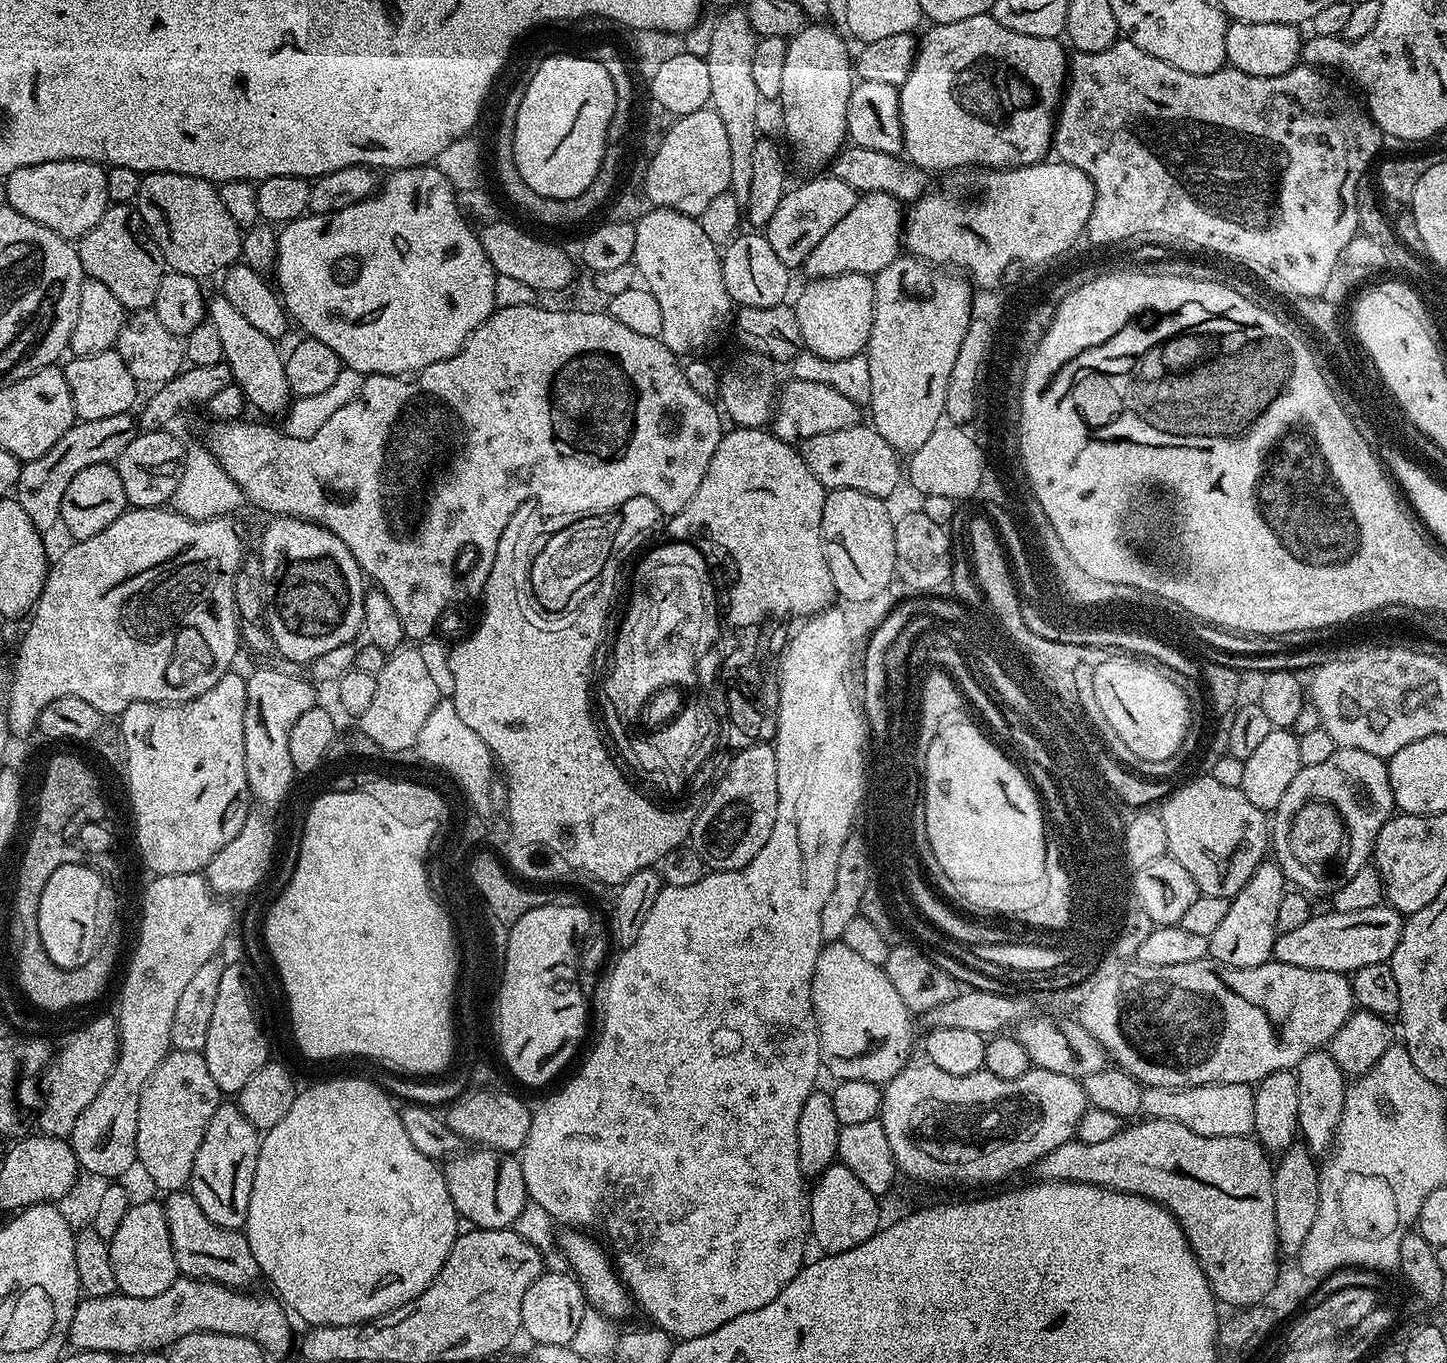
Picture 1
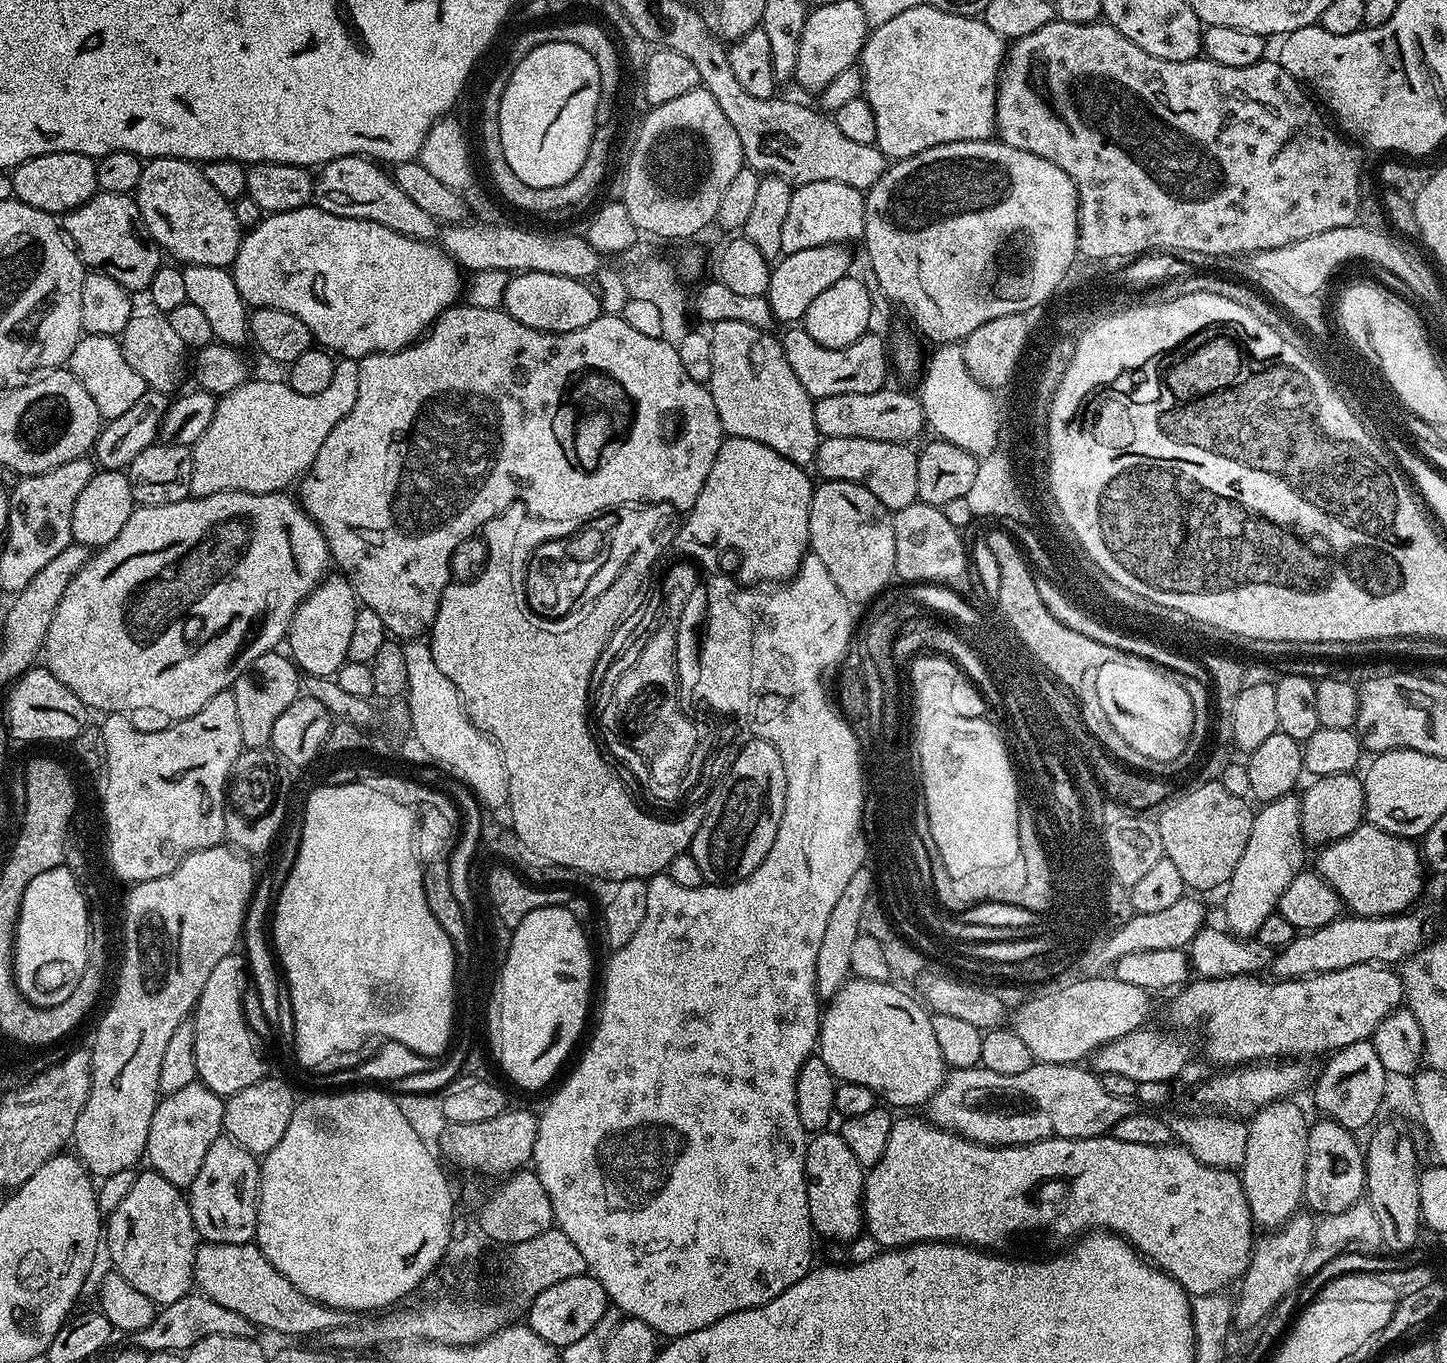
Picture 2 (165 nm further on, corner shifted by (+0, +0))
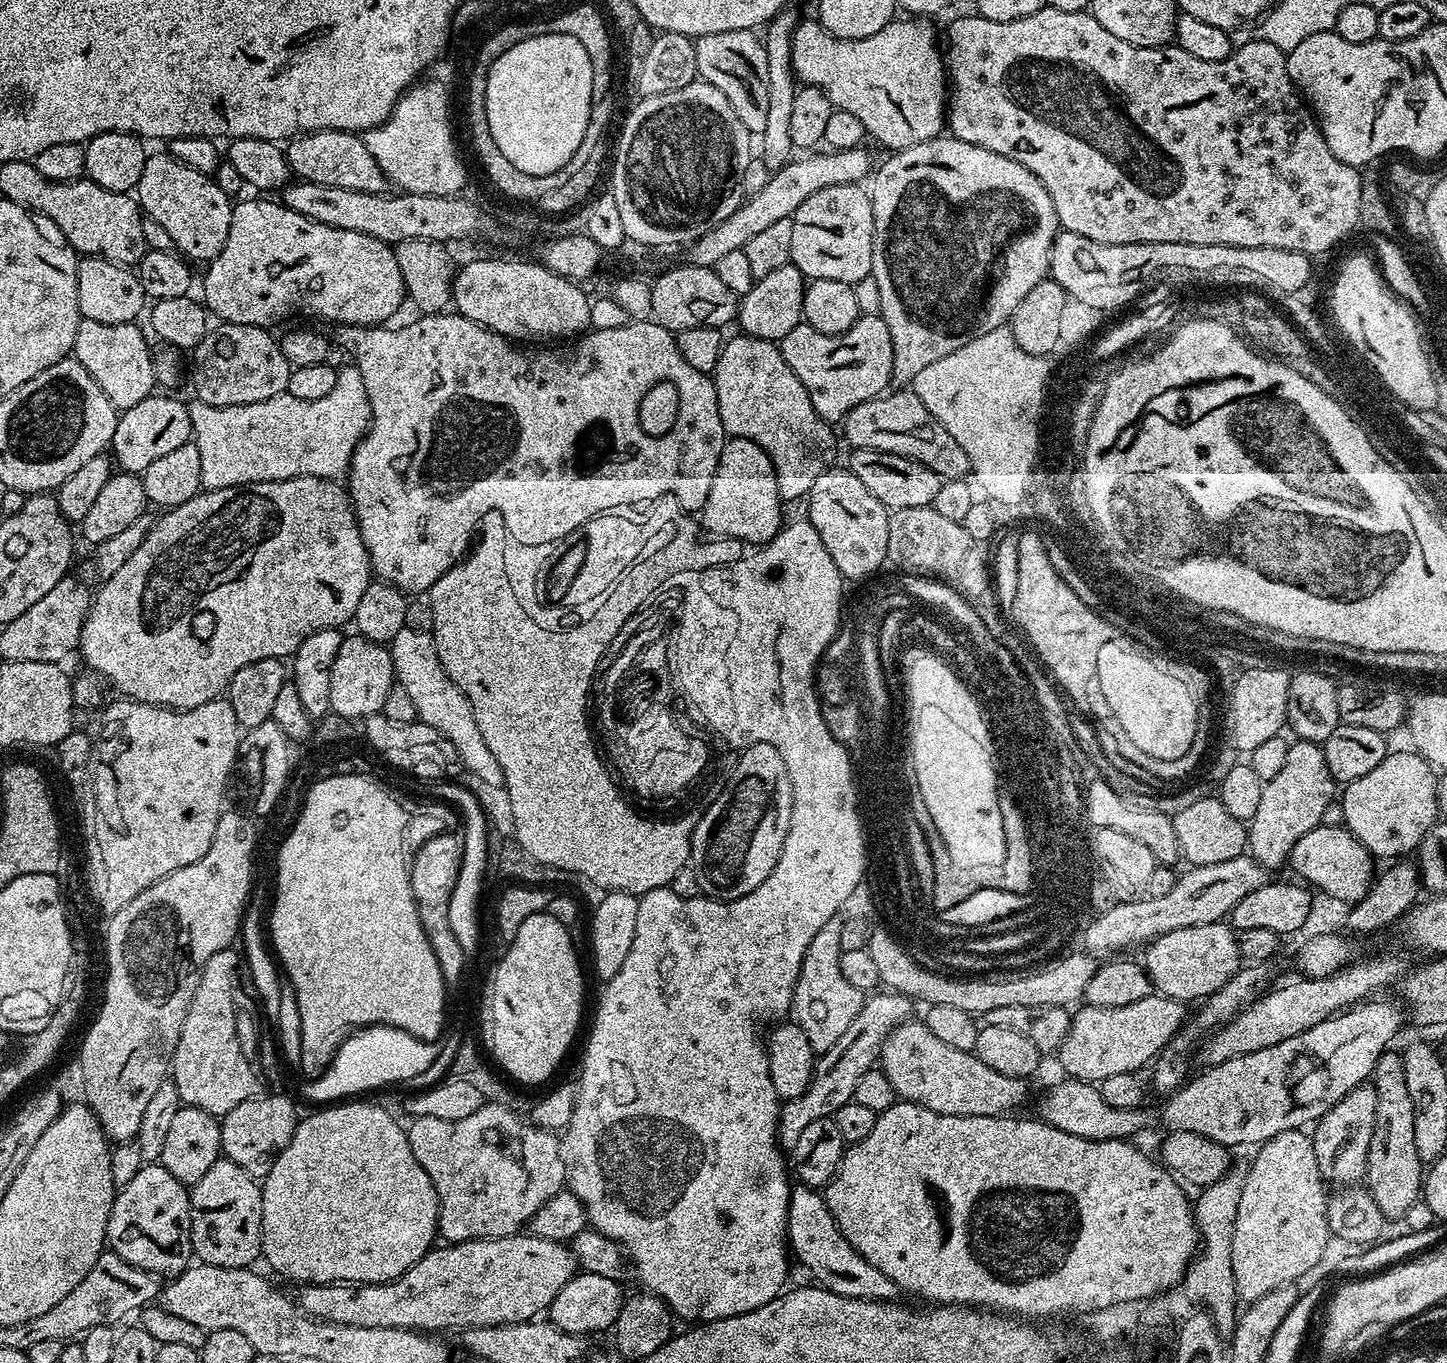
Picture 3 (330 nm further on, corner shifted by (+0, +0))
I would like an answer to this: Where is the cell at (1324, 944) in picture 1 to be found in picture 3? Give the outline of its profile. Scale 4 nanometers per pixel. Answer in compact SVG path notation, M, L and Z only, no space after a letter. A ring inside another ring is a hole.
M1227 923L1207 924L1206 926L1186 926L1182 930L1170 930L1170 934L1157 936L1147 945L1148 953L1142 956L1142 963L1148 970L1148 976L1152 980L1153 989L1159 995L1168 996L1172 1000L1189 1002L1188 1000L1203 1001L1212 996L1230 978L1235 976L1242 967L1240 951L1236 945L1236 932Z

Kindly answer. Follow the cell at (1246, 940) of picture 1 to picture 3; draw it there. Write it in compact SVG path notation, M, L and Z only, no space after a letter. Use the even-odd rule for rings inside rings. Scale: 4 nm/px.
M1309 740L1289 743L1286 763L1274 778L1265 783L1258 810L1247 825L1247 851L1264 868L1275 870L1285 867L1288 852L1294 850L1294 842L1324 823L1326 806L1334 803L1335 796L1332 795L1335 792L1337 795L1338 785L1326 766L1323 747L1311 744Z

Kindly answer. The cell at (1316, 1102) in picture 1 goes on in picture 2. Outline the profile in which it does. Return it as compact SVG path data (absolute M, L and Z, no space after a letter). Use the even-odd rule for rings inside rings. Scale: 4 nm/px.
M1327 1118L1309 1127L1306 1152L1306 1182L1304 1200L1317 1215L1344 1213L1359 1203L1366 1190L1365 1153L1349 1129ZM1309 1204L1309 1205L1308 1205Z

